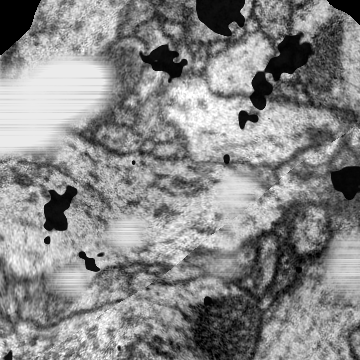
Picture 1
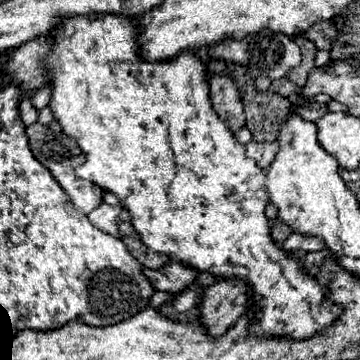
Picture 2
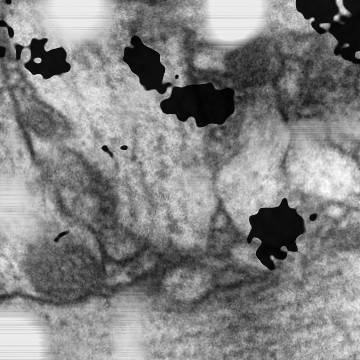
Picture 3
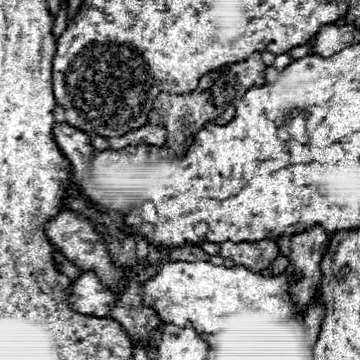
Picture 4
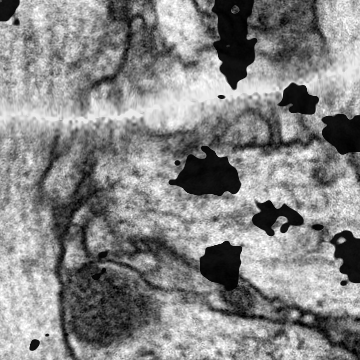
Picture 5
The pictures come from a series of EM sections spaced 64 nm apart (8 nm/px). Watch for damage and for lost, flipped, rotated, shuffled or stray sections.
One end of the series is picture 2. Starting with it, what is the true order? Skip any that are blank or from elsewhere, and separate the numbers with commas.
2, 1, 3, 5, 4

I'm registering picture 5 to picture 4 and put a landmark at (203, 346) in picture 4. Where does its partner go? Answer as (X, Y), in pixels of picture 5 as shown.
(197, 35)

